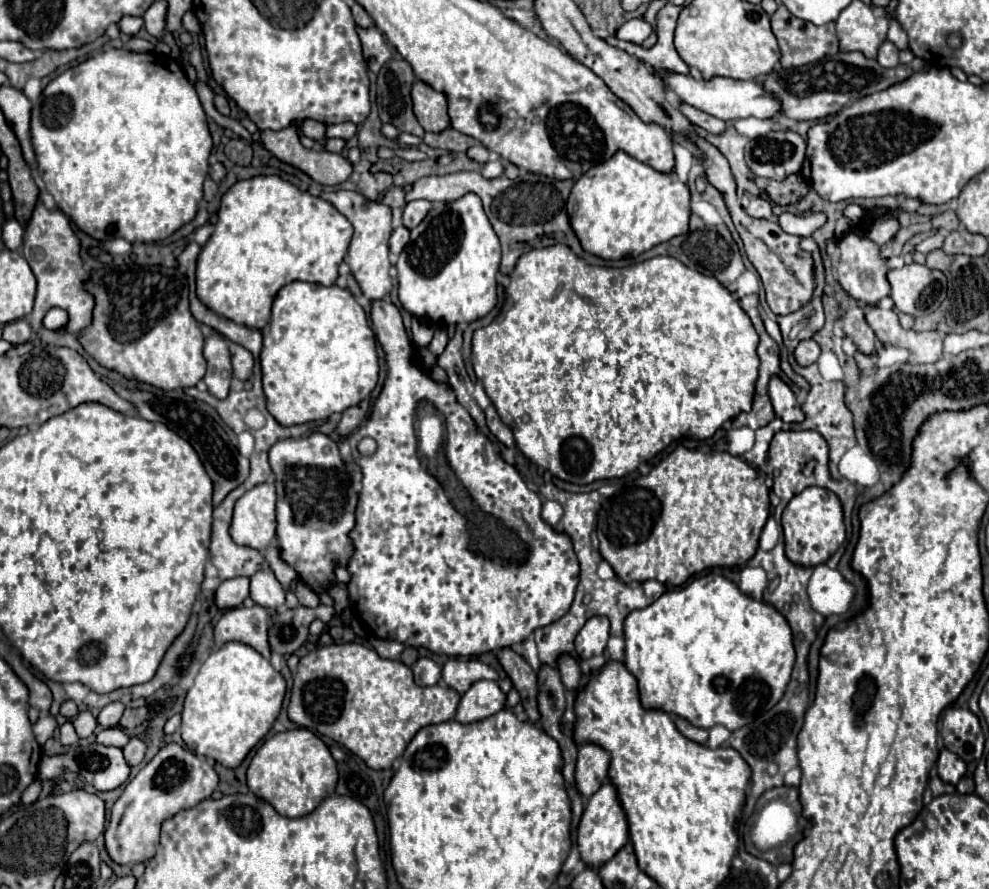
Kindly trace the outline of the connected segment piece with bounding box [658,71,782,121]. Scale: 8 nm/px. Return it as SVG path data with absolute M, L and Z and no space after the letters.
M658 71L658 77L664 79L668 89L672 89L684 103L714 115L722 121L738 121L746 117L756 117L756 119L772 119L782 111L782 105L774 93L764 91L762 83L752 79L752 81L736 81L736 79L726 79L726 77L714 77L710 81L706 79L694 79L692 75L678 75L678 73L666 73Z

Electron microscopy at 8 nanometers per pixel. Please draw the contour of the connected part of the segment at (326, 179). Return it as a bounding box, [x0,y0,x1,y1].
[260,127,352,185]

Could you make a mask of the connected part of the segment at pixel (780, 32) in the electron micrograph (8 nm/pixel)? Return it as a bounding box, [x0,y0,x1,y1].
[770,5,838,69]

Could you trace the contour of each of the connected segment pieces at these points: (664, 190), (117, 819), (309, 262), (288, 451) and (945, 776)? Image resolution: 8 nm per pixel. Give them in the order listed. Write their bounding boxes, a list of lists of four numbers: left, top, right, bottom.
[[568,151,690,259],[106,743,218,865],[196,175,352,329],[270,433,358,591],[936,747,966,785]]

